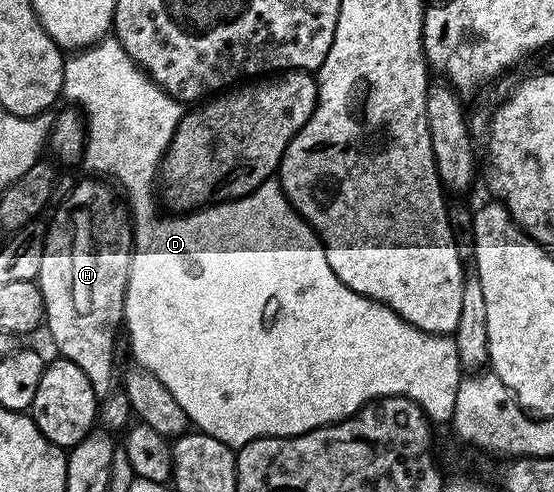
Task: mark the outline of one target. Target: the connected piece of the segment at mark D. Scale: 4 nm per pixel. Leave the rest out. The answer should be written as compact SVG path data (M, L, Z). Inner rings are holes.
M113 35L103 37L98 44L83 48L71 57L74 58L71 61L67 60L64 64L62 91L65 100L70 100L67 102L73 103L81 109L86 119L84 165L94 172L91 174L101 175L111 182L119 181L122 184L122 189L126 192L124 201L128 206L132 222L134 248L130 254L130 274L124 299L124 311L122 312L125 336L126 333L130 336L130 349L134 352L135 359L139 361L137 364L149 376L160 379L160 383L164 383L164 387L168 387L168 391L172 391L172 399L176 399L176 403L180 403L180 407L184 407L191 422L201 432L212 435L216 439L220 439L220 443L231 447L241 447L249 441L255 441L261 437L299 437L313 429L319 429L325 425L335 425L337 421L346 421L353 413L359 413L369 401L379 401L381 397L406 397L409 401L415 401L422 408L423 413L434 423L449 422L453 418L456 407L456 391L464 376L462 360L458 358L453 336L420 331L416 327L412 327L412 323L408 323L400 315L396 315L396 311L352 291L352 287L345 285L336 275L336 271L332 271L332 267L328 263L325 245L314 232L313 227L290 206L290 201L282 189L282 182L277 179L260 183L260 187L256 187L256 191L243 197L237 197L235 201L219 201L217 205L186 211L181 215L157 217L154 212L160 209L160 201L156 196L156 178L160 172L162 157L166 154L168 143L182 118L183 102L177 101L175 97L169 97L130 58L124 51L124 47L120 47L118 38Z

